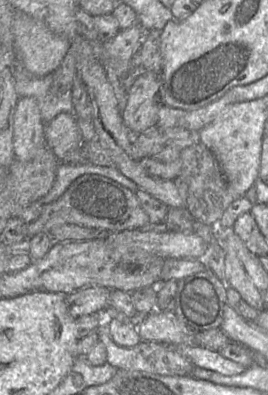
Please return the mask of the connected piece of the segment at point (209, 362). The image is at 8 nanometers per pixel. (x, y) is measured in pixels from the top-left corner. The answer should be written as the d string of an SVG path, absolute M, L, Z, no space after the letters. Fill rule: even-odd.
M196 345L173 346L181 355L188 358L195 367L211 370L222 375L232 376L245 371L247 367L224 358L220 352Z

